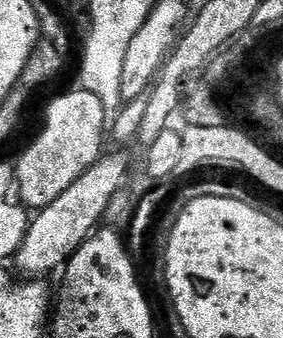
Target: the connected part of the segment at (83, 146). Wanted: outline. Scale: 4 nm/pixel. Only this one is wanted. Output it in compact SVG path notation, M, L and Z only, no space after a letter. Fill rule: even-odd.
M75 89L52 100L46 111L42 132L16 162L18 198L30 209L52 205L52 201L56 201L68 185L76 185L79 177L102 158L102 134L105 136L107 131L108 116L104 105L100 105L100 97Z

